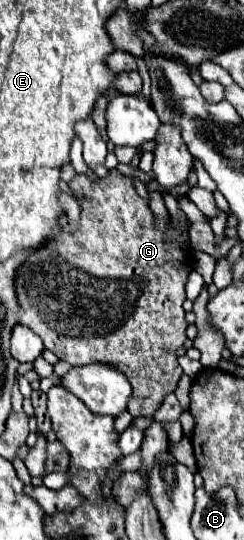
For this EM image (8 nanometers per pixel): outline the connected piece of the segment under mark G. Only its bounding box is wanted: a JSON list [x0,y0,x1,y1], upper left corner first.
[16,169,192,417]

